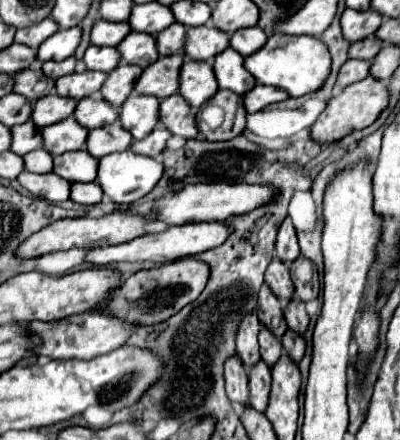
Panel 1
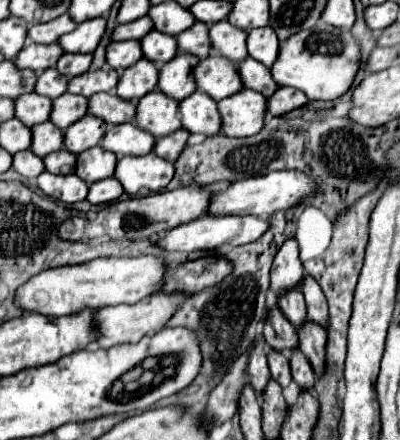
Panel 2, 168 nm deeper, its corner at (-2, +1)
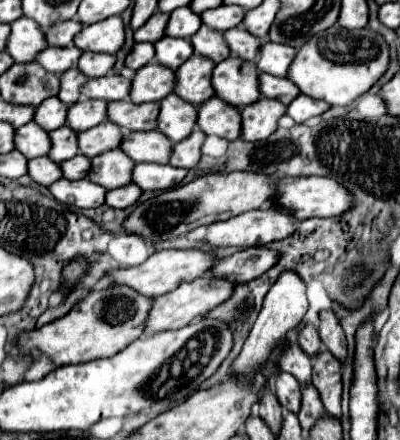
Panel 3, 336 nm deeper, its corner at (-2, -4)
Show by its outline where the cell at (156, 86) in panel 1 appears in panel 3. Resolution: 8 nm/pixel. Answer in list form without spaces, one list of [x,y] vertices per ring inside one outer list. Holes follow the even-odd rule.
[[[193,54],[179,70],[175,70],[175,94],[193,106],[201,106],[207,98],[213,96],[211,88],[211,70],[213,62],[205,56]]]

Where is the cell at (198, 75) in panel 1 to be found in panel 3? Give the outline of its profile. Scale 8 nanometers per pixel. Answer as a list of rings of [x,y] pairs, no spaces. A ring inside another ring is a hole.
[[[225,58],[213,68],[213,90],[215,96],[227,102],[229,106],[247,106],[249,102],[255,102],[259,94],[257,86],[257,68],[253,62],[243,62],[239,58]]]

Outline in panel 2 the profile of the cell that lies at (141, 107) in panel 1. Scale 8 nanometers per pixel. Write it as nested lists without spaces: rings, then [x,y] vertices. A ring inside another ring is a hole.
[[[155,89],[147,93],[137,103],[137,123],[143,129],[149,129],[157,139],[181,129],[179,101],[167,97],[163,91]]]

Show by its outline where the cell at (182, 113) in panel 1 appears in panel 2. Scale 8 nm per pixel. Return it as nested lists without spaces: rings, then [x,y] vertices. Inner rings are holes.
[[[195,91],[191,97],[179,103],[179,113],[183,127],[191,133],[203,135],[219,135],[221,131],[221,115],[217,103],[201,91]]]

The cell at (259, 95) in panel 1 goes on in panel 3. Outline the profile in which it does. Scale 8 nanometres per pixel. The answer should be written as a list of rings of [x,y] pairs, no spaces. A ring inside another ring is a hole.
[[[299,94],[299,98],[295,98],[295,102],[291,102],[287,106],[287,116],[291,116],[297,124],[303,124],[305,120],[313,118],[313,116],[321,116],[325,110],[329,108],[327,102],[319,102],[315,98],[307,98],[303,94]]]

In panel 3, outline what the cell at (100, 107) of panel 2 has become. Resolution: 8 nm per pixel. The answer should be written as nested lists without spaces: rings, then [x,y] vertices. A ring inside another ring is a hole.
[[[119,100],[107,104],[107,120],[127,130],[153,130],[159,112],[159,102],[133,104],[131,100]]]

